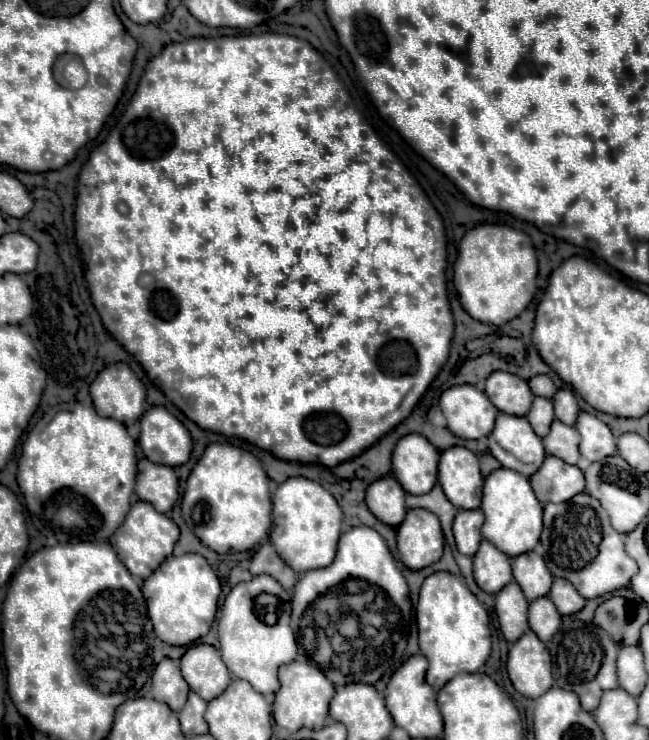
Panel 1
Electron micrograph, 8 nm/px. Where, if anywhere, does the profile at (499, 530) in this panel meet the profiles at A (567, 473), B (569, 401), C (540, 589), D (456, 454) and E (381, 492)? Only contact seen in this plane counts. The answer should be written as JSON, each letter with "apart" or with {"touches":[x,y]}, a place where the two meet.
{"A":{"touches":[534,491]},"B":"apart","C":{"touches":[523,553]},"D":{"touches":[481,492]},"E":"apart"}

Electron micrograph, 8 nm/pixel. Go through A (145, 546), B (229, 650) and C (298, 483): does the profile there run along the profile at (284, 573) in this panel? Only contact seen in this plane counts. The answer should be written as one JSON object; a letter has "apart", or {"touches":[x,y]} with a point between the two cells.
{"A":"apart","B":{"touches":[275,579]},"C":{"touches":[281,558]}}

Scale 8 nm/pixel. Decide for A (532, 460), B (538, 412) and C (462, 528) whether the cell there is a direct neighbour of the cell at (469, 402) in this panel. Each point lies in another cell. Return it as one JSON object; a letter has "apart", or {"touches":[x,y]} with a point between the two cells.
{"A":{"touches":[494,424]},"B":"apart","C":"apart"}

